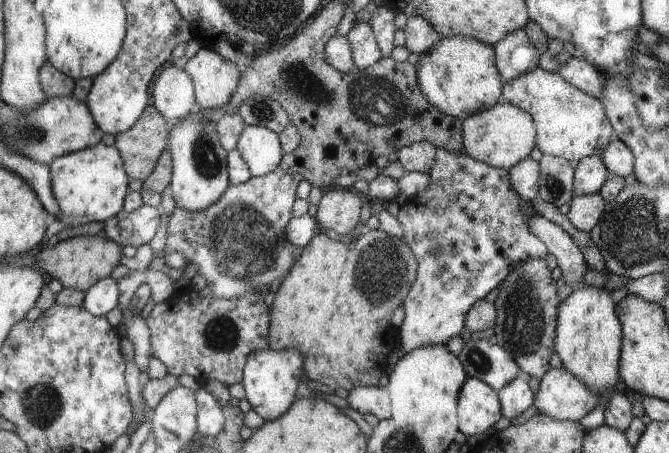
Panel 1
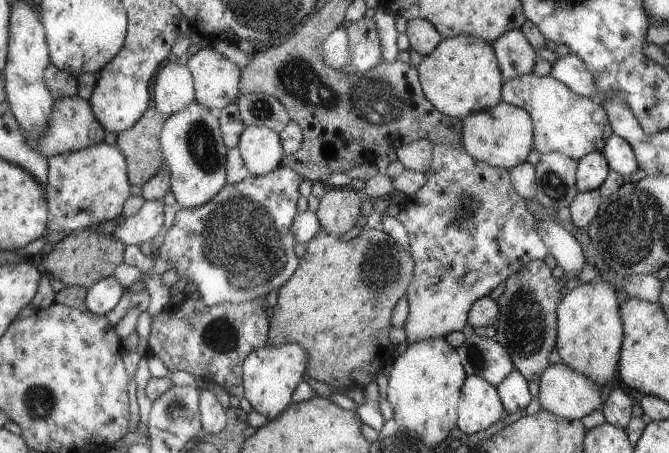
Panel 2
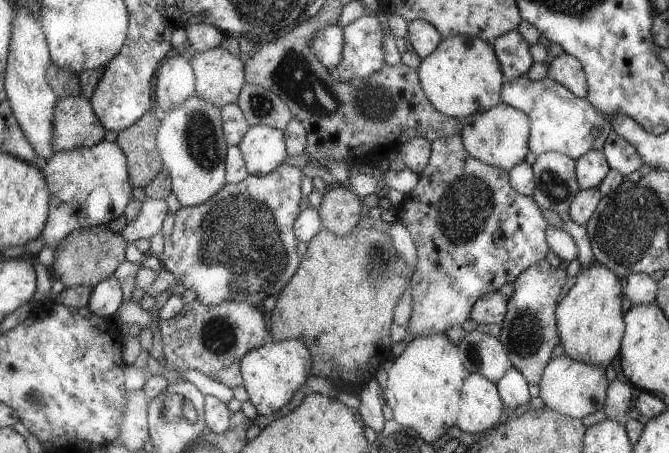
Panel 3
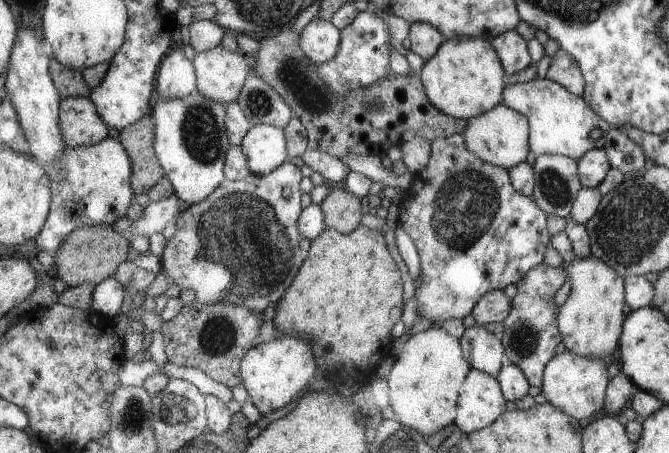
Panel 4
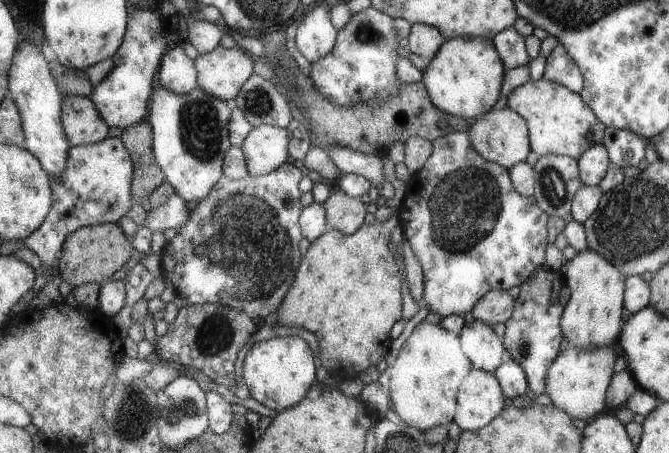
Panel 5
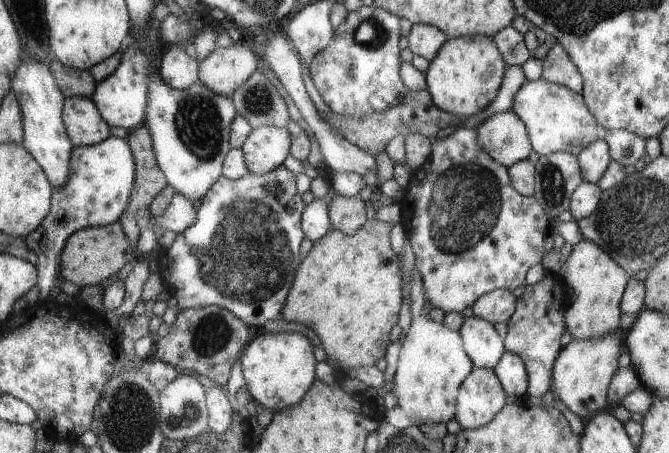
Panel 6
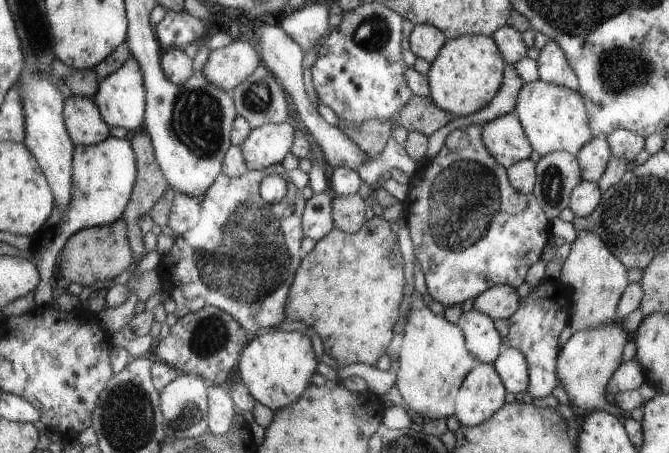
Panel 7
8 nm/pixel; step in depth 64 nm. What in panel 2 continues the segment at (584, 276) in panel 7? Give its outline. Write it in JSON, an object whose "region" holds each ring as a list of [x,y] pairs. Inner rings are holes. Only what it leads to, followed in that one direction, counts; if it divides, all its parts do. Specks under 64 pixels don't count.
{"region":[[[601,272],[590,282],[568,292],[559,304],[559,342],[556,348],[563,363],[576,372],[591,378],[596,384],[606,387],[606,382],[616,376],[620,360],[620,346],[624,340],[621,304],[616,300],[618,288],[612,286],[607,274]]]}

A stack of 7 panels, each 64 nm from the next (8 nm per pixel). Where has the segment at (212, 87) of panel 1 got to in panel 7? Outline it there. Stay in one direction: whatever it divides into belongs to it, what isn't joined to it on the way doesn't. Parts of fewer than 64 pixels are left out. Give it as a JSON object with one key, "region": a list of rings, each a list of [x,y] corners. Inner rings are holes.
{"region":[[[233,40],[227,46],[209,52],[201,73],[227,93],[246,80],[262,62],[254,41]]]}

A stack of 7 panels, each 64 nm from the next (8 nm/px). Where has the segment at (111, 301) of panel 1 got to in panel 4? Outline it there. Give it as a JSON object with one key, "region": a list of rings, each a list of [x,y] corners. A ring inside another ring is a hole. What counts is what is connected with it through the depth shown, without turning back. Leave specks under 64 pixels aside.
{"region":[[[108,277],[95,286],[90,310],[115,318],[126,296],[125,286],[115,277]]]}

